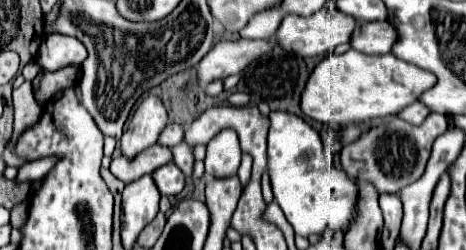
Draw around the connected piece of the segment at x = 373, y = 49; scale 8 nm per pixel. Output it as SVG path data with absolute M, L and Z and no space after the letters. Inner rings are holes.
M367 23L363 25L363 31L355 35L355 43L351 43L353 49L363 51L367 55L385 55L393 51L393 45L397 43L399 33L393 23Z

